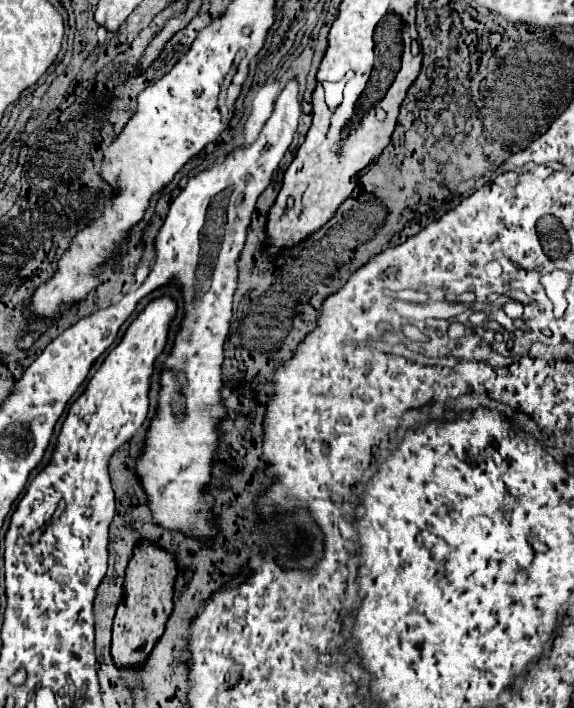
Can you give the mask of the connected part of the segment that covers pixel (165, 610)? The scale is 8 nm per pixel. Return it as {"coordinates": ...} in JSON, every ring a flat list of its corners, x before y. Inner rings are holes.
{"coordinates":[[150,542,136,544,134,554,126,568,124,596,114,616,112,632,112,658,118,666,140,666,148,658,156,640,162,636,166,620,172,612,174,580,178,574,178,564,172,552,164,548,150,548]]}

